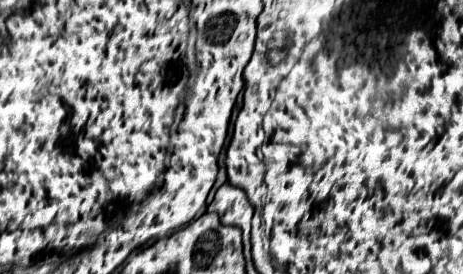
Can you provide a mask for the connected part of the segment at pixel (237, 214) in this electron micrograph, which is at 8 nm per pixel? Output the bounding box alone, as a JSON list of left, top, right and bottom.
[208,183,252,237]

